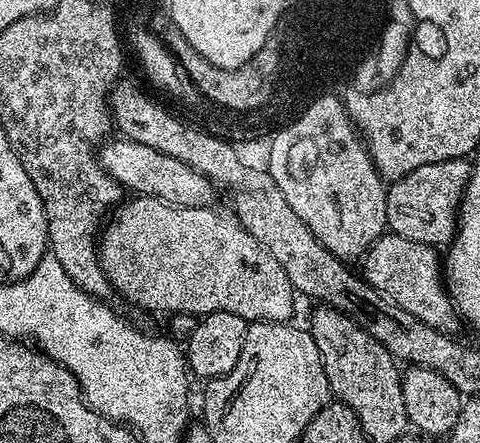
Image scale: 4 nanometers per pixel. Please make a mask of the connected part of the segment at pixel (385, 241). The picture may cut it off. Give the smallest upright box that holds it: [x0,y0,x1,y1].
[363,231,459,331]

